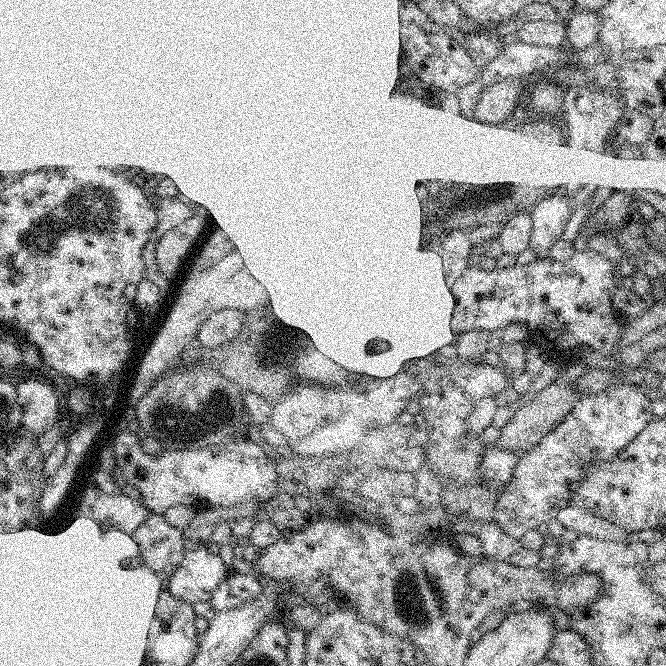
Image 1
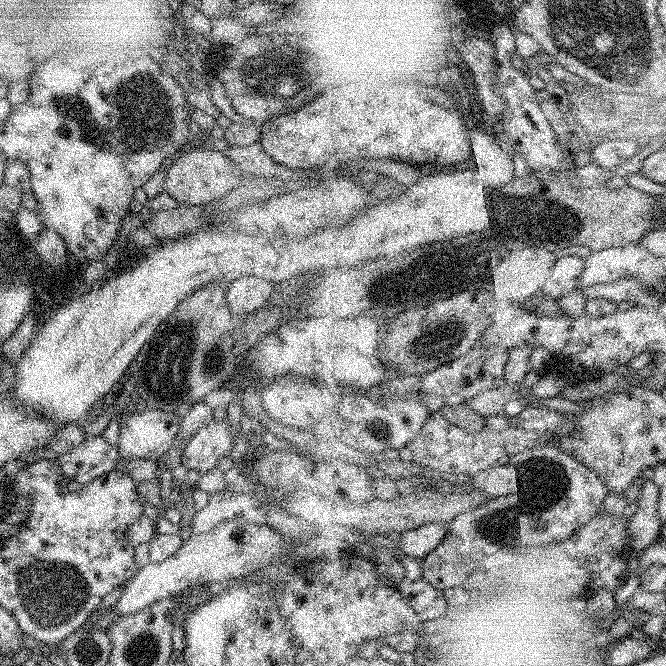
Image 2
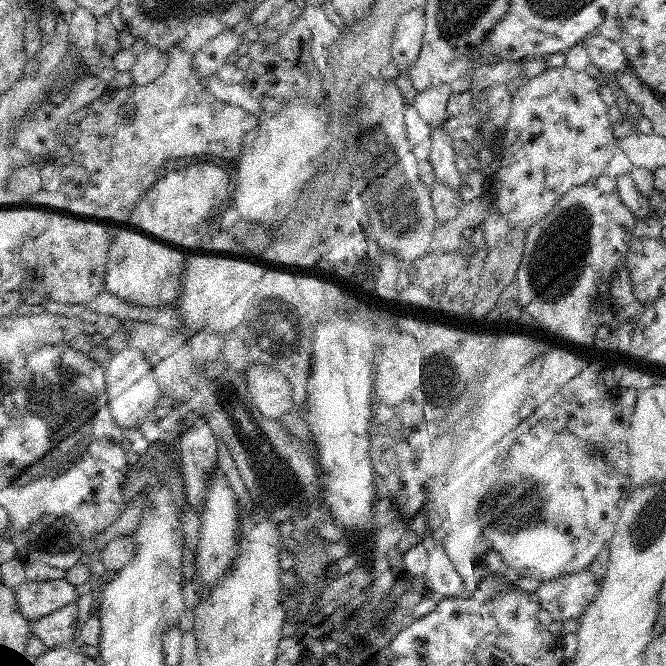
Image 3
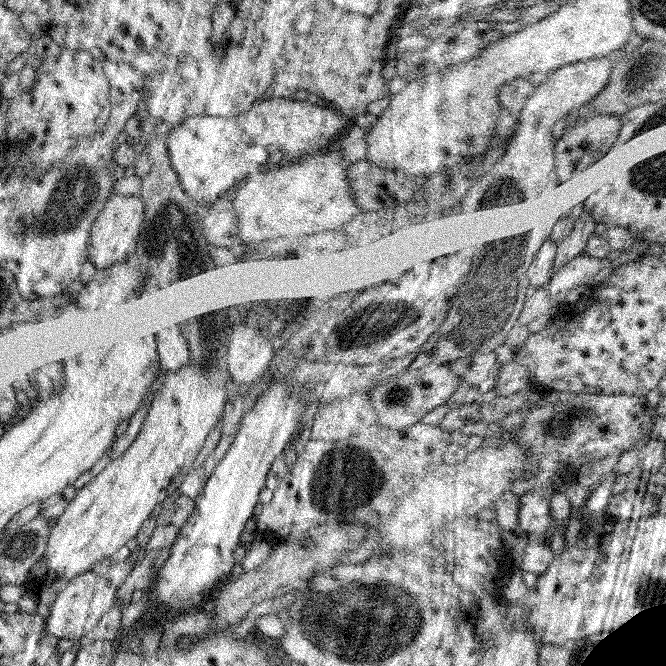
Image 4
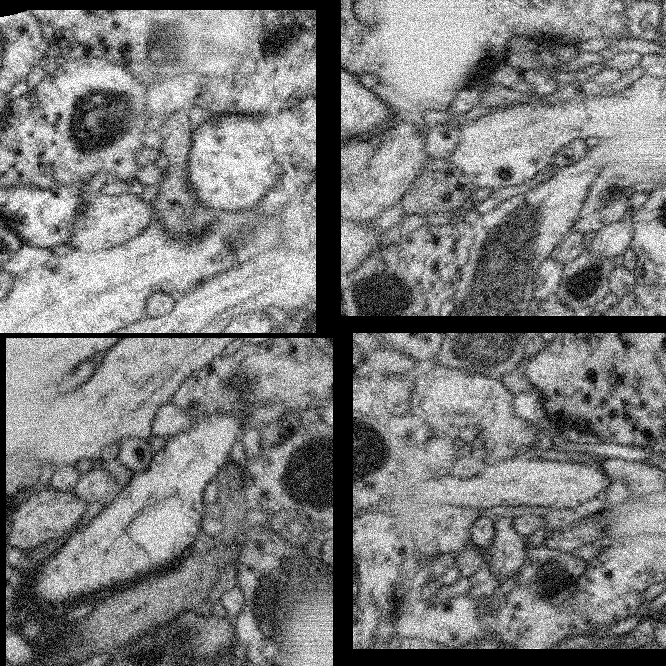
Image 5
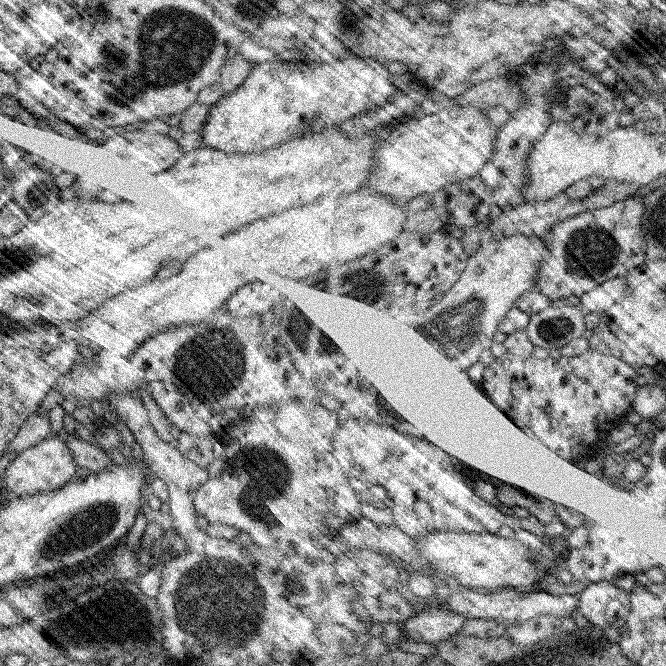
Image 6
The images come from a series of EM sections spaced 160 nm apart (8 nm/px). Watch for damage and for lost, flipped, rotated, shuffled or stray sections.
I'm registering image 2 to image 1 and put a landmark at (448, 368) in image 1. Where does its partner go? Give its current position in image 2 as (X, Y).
(445, 417)

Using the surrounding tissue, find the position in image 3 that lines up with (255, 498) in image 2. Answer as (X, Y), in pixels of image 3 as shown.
(444, 432)

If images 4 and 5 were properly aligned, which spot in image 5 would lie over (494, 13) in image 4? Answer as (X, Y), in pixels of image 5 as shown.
(586, 73)

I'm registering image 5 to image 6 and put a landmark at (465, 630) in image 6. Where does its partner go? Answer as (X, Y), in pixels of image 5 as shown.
(569, 553)

